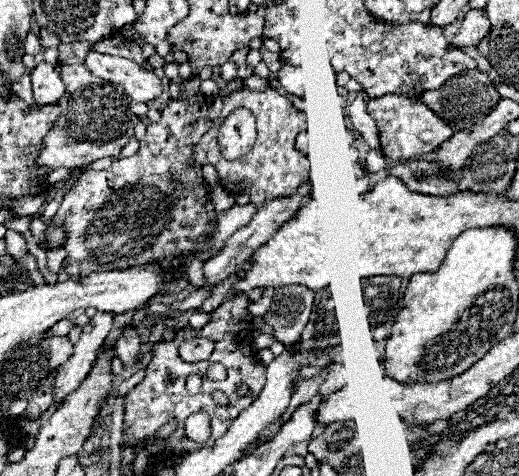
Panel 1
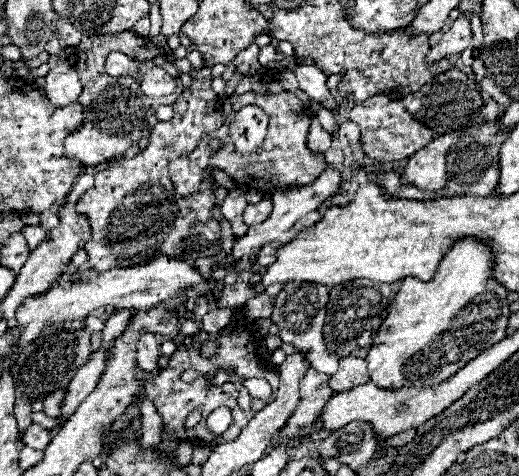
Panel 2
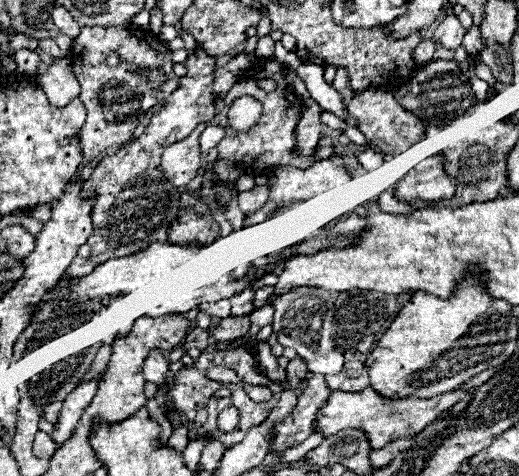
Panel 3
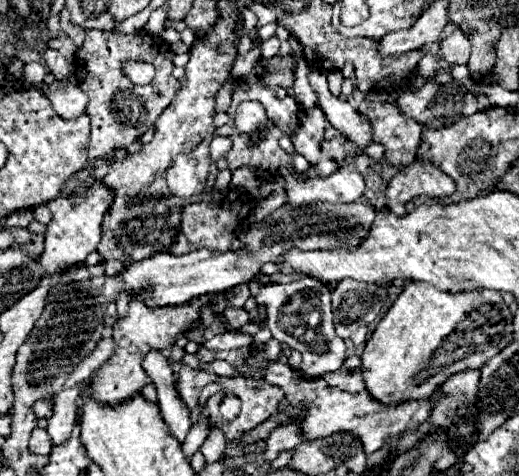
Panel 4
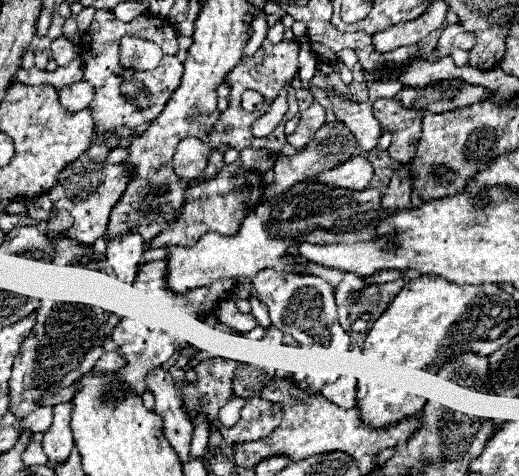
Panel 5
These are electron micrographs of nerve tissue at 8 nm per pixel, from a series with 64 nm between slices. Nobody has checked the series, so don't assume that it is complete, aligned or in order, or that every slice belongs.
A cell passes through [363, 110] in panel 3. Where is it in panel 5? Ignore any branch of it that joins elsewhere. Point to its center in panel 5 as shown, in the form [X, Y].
[406, 125]

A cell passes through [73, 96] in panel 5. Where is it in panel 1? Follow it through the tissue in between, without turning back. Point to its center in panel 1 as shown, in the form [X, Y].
[47, 86]

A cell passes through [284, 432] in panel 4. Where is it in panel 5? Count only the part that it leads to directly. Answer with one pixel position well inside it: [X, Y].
[266, 471]

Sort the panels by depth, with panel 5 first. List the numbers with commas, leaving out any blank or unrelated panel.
5, 4, 3, 2, 1

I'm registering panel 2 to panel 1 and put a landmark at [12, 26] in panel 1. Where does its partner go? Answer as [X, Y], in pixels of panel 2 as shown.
[31, 23]

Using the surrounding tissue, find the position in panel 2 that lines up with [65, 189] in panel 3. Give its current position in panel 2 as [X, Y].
[68, 194]

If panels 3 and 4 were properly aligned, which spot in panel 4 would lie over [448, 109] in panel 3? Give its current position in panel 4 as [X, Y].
[452, 116]

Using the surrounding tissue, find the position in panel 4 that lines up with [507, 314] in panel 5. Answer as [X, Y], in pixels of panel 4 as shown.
[505, 324]

